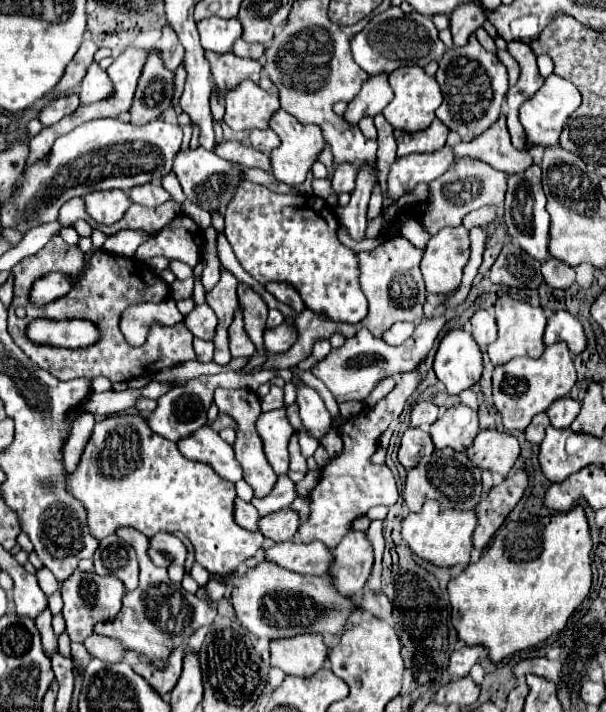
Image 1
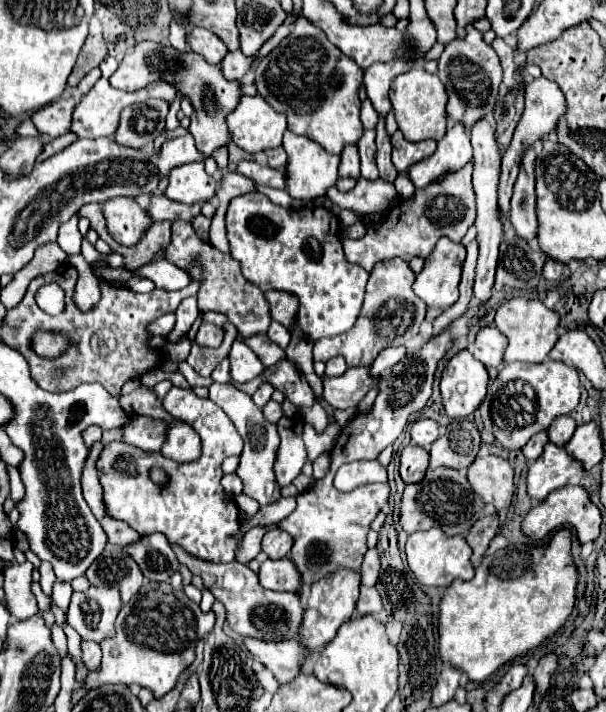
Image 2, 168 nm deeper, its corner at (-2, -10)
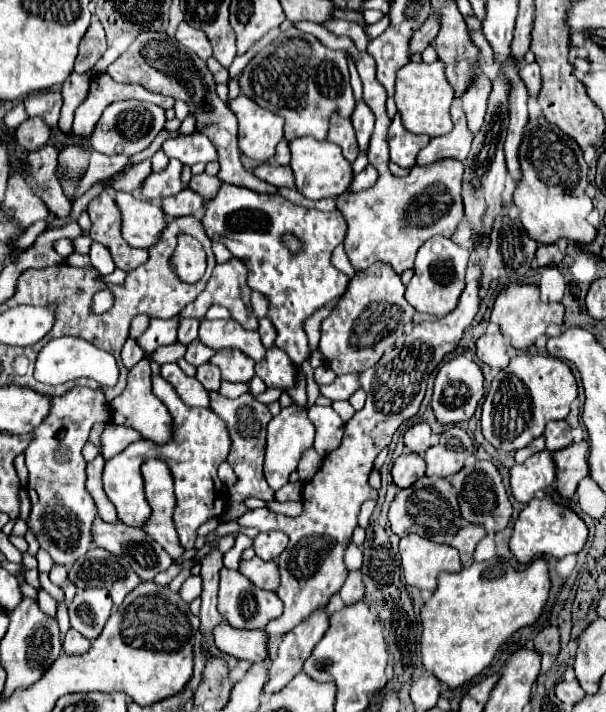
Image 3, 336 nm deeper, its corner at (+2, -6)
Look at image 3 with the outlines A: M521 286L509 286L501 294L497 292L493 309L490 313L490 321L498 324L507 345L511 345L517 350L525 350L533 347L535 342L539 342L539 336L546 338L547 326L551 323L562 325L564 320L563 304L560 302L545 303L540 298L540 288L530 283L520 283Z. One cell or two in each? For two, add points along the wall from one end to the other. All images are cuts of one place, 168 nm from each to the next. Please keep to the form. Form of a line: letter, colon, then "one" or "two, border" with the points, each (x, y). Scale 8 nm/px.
A: one

